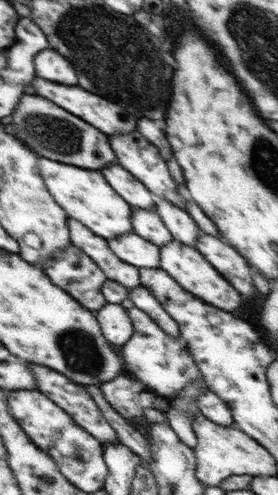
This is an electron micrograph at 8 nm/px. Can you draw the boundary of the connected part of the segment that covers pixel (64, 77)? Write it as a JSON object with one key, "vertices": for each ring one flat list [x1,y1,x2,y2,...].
{"vertices":[[50,47,39,51,34,57,36,76,66,85,77,85,74,67,60,52]]}

